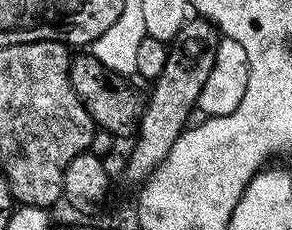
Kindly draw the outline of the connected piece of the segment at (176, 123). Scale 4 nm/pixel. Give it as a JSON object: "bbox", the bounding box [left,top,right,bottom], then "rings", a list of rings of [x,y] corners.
{"bbox":[127,16,221,183],"rings":[[[191,16],[183,23],[177,36],[171,39],[167,47],[167,59],[161,76],[154,79],[151,98],[146,99],[143,115],[139,121],[139,131],[134,135],[135,147],[127,158],[127,178],[131,182],[146,183],[151,174],[169,156],[169,148],[182,136],[189,125],[187,117],[191,109],[196,109],[201,88],[213,72],[215,50],[219,47],[221,33],[214,23],[200,16]]]}

